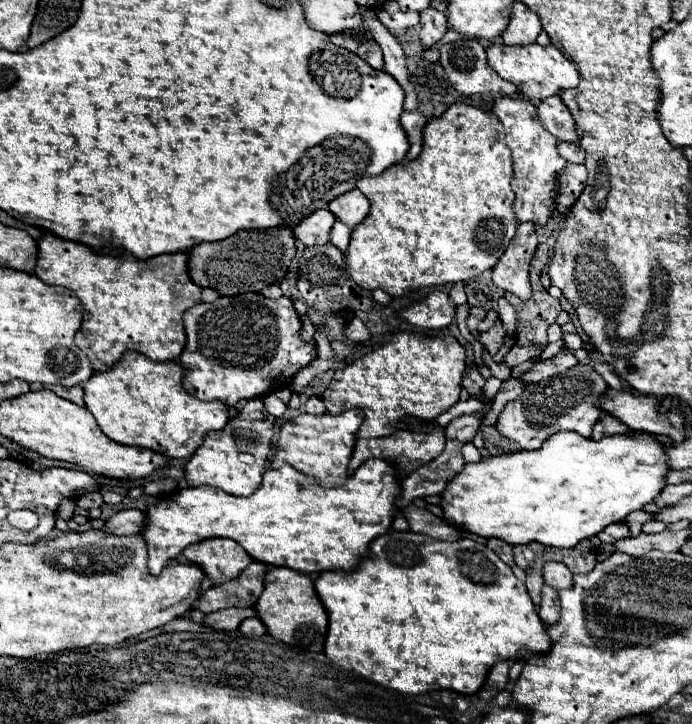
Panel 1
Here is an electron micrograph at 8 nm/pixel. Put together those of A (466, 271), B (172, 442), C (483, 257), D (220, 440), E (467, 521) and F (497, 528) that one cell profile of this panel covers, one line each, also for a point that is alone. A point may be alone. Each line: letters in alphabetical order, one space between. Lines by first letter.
A C
B
D
E F

